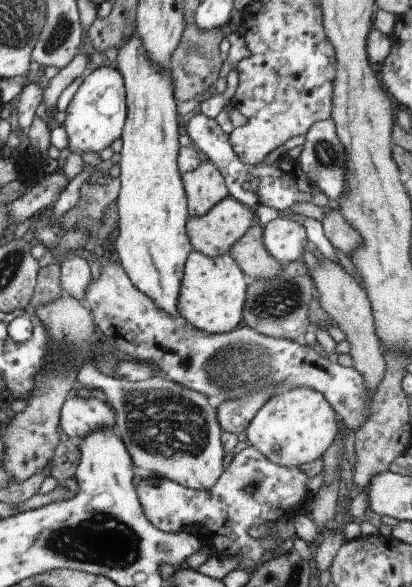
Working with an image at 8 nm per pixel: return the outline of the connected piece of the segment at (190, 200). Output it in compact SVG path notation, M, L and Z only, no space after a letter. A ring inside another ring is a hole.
M210 159L200 161L196 169L179 176L185 193L188 219L200 218L227 195L224 179Z

